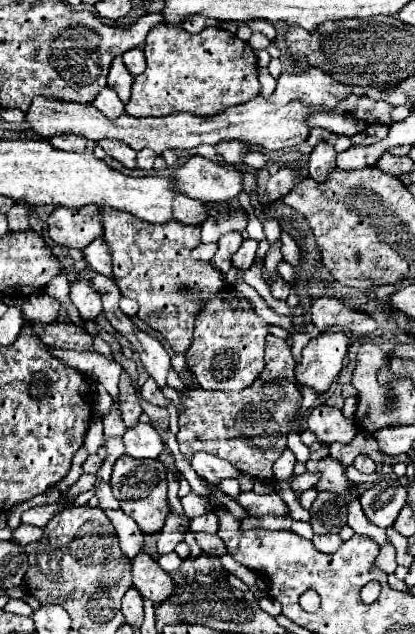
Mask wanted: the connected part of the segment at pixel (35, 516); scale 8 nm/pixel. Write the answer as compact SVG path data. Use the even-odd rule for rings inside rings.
M60 499L56 503L50 503L50 505L42 505L42 507L34 507L34 509L28 509L24 515L22 515L22 523L30 523L30 525L38 525L38 527L44 527L46 521L50 519L52 513L60 511L60 505L64 503L66 499Z

